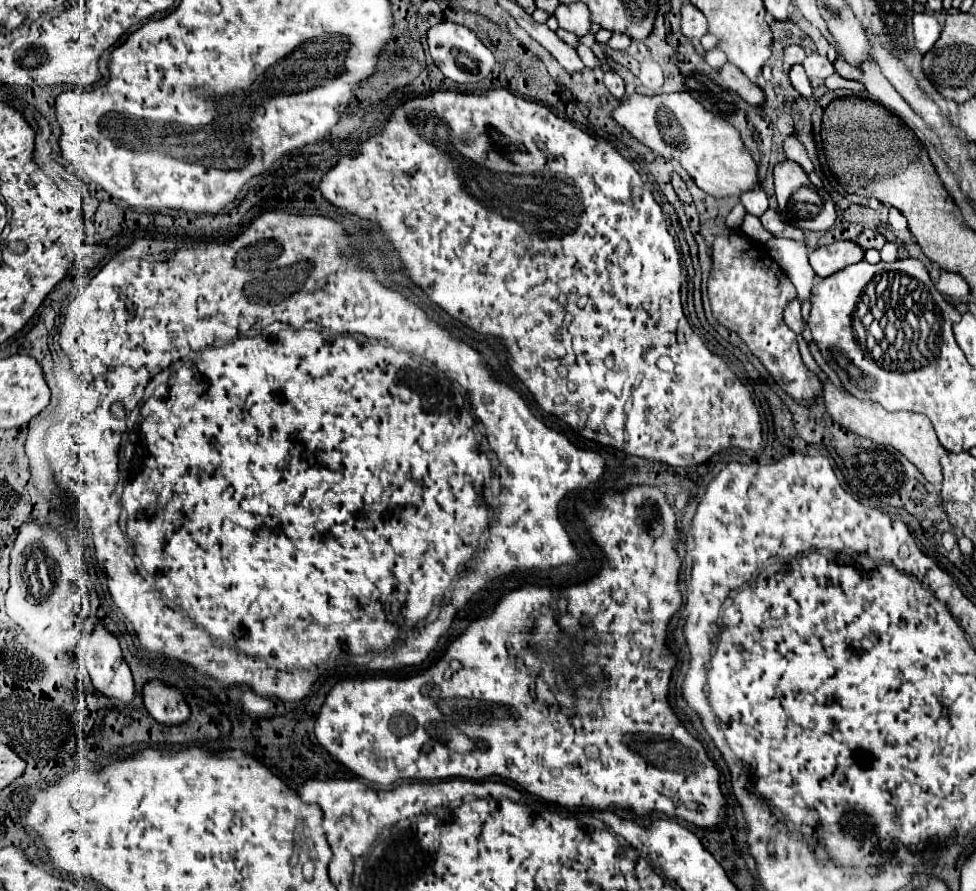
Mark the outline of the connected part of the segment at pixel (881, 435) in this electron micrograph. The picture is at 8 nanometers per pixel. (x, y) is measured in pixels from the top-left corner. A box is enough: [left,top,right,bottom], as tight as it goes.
[822,379,944,483]

